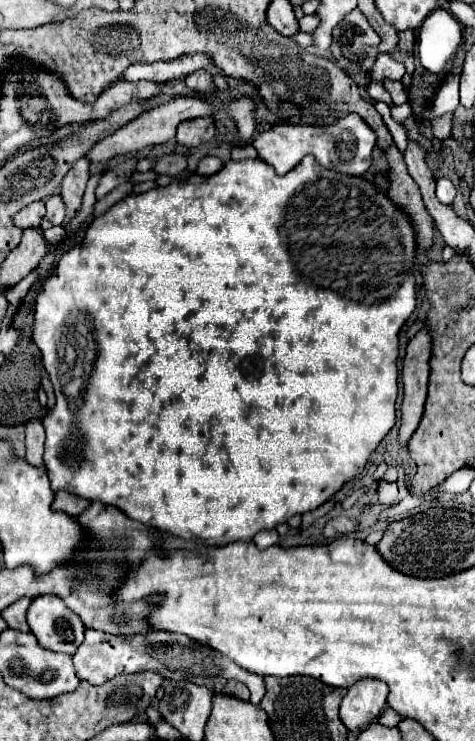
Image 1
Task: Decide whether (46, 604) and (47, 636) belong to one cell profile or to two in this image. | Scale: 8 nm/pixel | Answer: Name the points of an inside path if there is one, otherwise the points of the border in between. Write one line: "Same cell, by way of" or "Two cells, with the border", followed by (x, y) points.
Same cell, by way of (44, 638)

